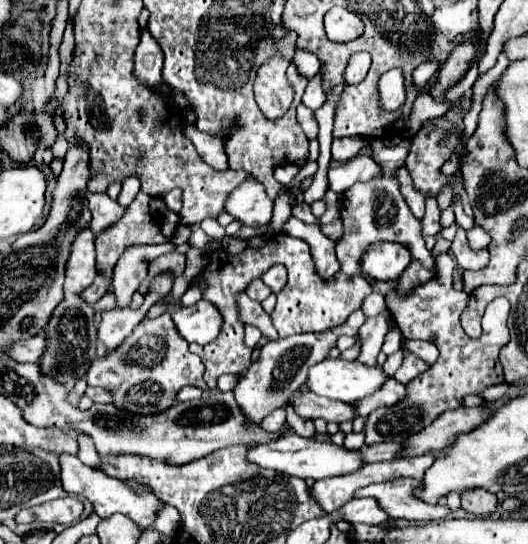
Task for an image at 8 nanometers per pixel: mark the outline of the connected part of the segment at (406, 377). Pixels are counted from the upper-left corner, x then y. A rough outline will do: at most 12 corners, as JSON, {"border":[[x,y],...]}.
{"border":[[405,352],[401,368],[395,372],[401,384],[419,376],[429,364]]}

